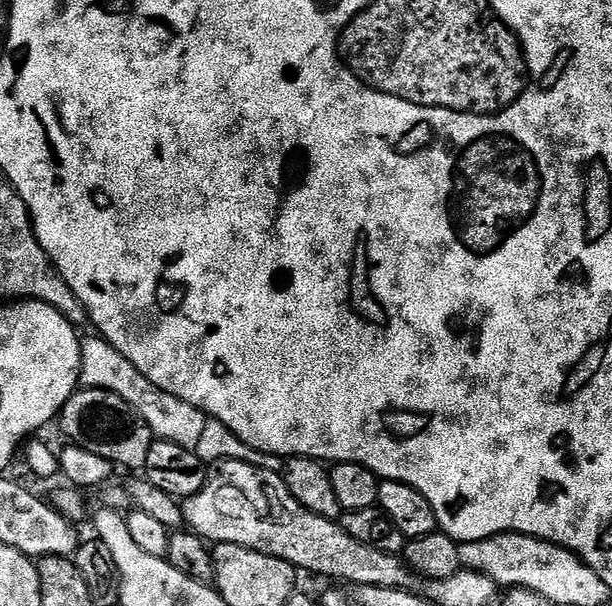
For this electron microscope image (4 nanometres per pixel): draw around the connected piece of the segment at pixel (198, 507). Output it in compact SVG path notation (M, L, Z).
M218 462L214 470L217 471L206 477L203 488L183 502L185 526L206 542L239 544L287 560L298 571L310 570L325 578L338 578L341 581L338 583L353 588L375 584L379 588L410 589L411 571L398 555L367 548L367 544L347 536L337 522L307 512L287 492L282 475L263 472L263 468L251 468L251 464L242 462Z

